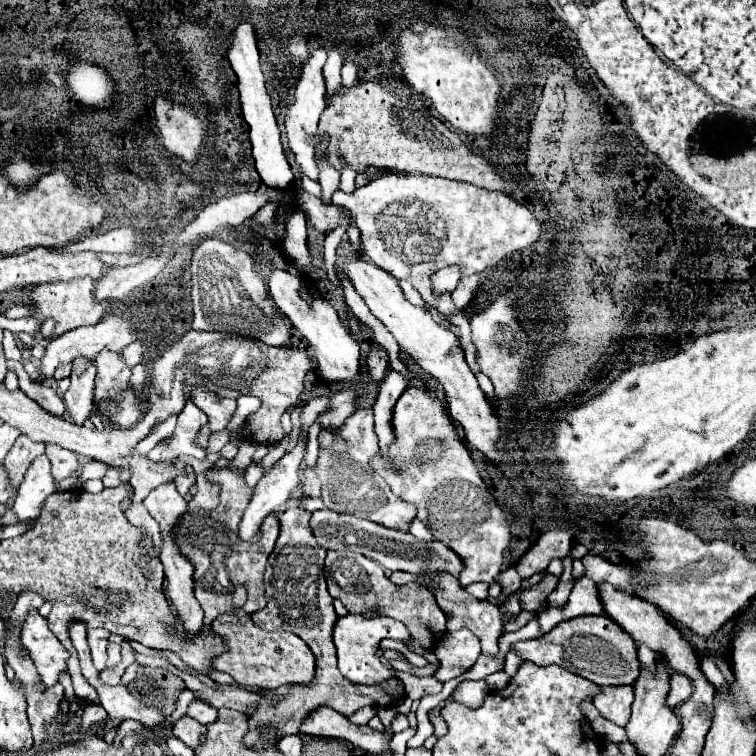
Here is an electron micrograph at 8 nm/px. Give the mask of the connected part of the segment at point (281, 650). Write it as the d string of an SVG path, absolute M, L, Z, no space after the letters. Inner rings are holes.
M224 618L214 620L212 630L216 630L216 634L222 638L228 638L228 652L216 658L216 670L230 674L240 686L260 686L274 690L282 684L308 684L314 676L314 654L296 634L266 632L254 622L230 624ZM290 670L296 670L296 674L286 674Z

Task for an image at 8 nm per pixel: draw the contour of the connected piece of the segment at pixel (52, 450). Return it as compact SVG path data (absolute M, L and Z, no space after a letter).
M44 444L44 446L46 446L46 456L50 458L50 464L52 464L52 478L56 482L68 476L74 476L78 472L78 466L80 466L78 454L72 454L70 450L64 450L56 444Z

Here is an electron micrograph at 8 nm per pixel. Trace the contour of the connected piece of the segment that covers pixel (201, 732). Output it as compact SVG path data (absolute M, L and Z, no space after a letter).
M182 716L176 724L174 724L174 736L178 740L182 740L186 746L190 748L198 748L202 746L204 738L206 738L206 726L200 726L200 722L188 718L188 716Z

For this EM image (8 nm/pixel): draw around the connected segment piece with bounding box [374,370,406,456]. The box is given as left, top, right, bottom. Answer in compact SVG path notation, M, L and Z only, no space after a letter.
M394 370L386 374L378 390L378 400L374 404L374 424L376 424L376 434L380 440L380 450L384 456L388 456L388 446L394 444L392 410L404 390L406 390L406 380L402 374Z

